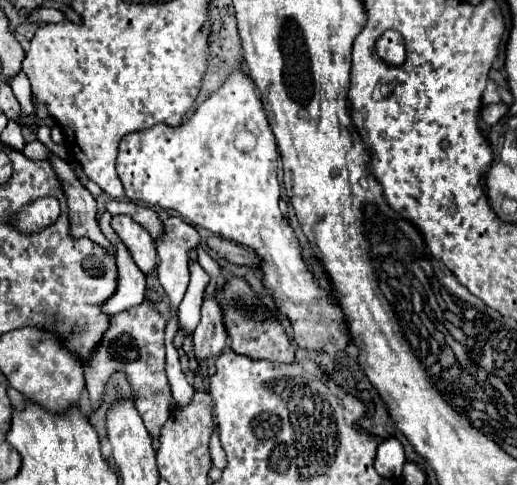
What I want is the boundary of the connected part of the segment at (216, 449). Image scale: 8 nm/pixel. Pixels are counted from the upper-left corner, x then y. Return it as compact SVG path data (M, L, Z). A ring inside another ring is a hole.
M214 425L212 429L212 439L210 439L210 457L212 457L212 465L222 469L226 465L226 453L218 441L218 427Z

